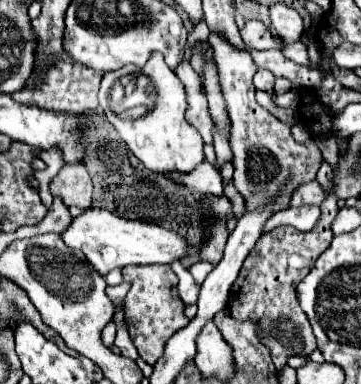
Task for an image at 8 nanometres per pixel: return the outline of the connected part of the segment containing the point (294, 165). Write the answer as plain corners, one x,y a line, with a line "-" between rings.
215,30
209,34
207,42
213,48
223,96
231,118
231,150
235,164
233,182
237,190
243,194
247,210
253,210
255,206
263,206
265,202
269,202
269,198
277,194
277,188
285,184
285,194
281,194
281,198
275,204
275,210
283,210
289,206
289,196
299,184
315,180
323,156
313,140
309,140
307,144
295,142
291,136
291,128
257,104
253,86
253,74
257,72
257,64
253,62
247,50
237,50
237,46
225,42
225,38
221,38
221,34
217,34

